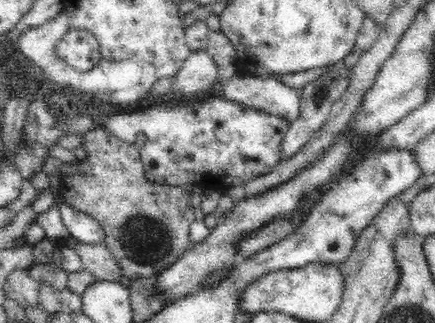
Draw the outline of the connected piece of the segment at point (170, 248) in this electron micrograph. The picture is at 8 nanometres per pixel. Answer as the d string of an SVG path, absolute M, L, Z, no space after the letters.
M103 127L92 128L83 136L82 147L87 153L84 159L62 162L54 157L46 158L41 172L50 175L59 171L61 181L58 195L64 203L100 224L104 231L104 245L112 252L124 277L138 279L159 274L182 257L182 253L191 246L189 225L195 220L194 208L190 204L191 193L186 191L185 186L151 183L144 176L144 164L140 159L140 141L130 145Z

